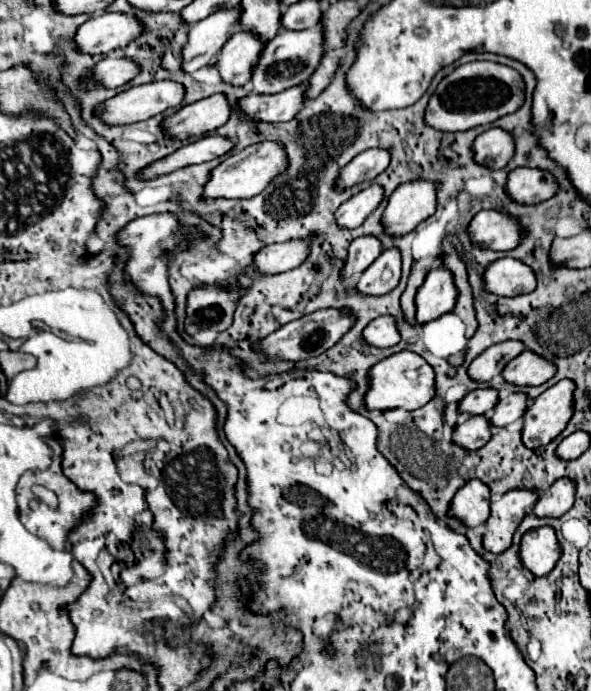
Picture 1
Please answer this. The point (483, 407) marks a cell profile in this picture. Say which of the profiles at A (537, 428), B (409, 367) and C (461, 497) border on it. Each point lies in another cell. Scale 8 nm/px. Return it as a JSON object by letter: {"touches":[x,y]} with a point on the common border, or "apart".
{"A":"apart","B":"apart","C":"apart"}

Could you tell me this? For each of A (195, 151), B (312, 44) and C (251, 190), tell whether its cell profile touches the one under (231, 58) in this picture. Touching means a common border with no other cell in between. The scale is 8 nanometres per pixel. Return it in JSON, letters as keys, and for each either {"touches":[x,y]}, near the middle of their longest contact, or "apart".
{"A":"apart","B":{"touches":[256,61]},"C":"apart"}

